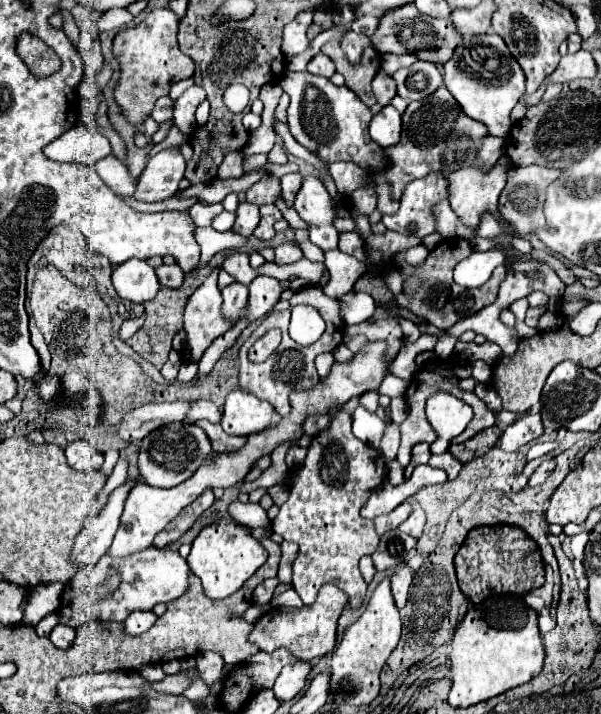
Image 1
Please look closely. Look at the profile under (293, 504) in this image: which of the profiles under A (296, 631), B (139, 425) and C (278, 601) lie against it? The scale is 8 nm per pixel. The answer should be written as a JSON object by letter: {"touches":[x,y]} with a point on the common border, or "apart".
{"A":{"touches":[327,584]},"B":"apart","C":{"touches":[298,595]}}

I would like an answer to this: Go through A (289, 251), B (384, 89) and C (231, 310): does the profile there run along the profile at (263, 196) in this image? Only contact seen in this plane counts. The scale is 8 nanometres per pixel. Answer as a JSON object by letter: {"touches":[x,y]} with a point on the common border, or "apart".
{"A":"apart","B":"apart","C":"apart"}

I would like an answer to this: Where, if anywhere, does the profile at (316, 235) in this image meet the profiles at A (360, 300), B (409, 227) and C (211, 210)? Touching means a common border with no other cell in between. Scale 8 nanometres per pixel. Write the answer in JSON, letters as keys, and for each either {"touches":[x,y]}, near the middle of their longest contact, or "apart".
{"A":"apart","B":"apart","C":"apart"}

